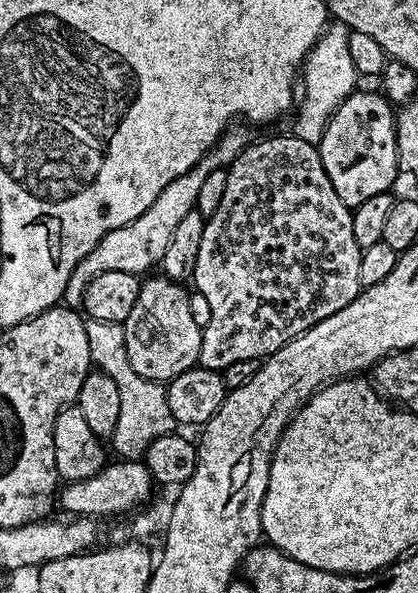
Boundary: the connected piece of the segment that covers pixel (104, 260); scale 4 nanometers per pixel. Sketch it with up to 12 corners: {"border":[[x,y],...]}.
{"border":[[245,129],[222,136],[156,201],[78,260],[65,306],[81,308],[99,271],[141,276],[168,243],[213,170],[229,168]]}

